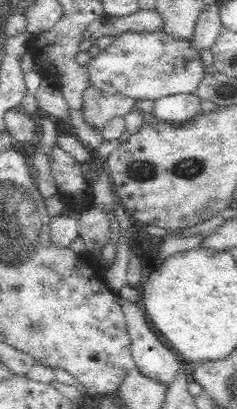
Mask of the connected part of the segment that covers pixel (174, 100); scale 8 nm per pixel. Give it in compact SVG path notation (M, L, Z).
M195 93L163 95L154 100L152 113L158 120L182 123L201 111L200 101Z

